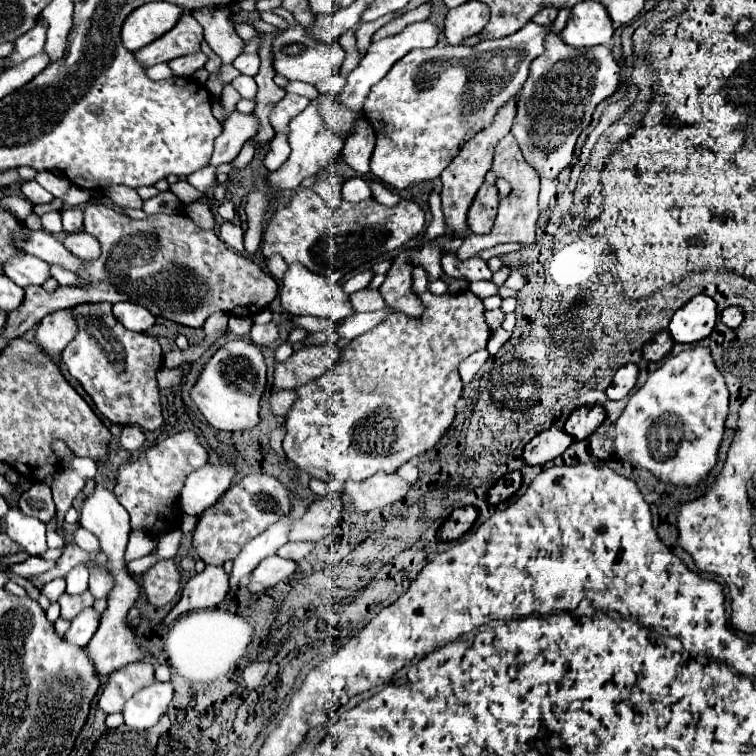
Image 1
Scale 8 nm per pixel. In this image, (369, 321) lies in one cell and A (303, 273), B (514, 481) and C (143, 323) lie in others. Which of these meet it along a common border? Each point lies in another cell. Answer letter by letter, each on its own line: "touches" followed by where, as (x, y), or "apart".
A: touches (345, 318)
B: apart
C: apart

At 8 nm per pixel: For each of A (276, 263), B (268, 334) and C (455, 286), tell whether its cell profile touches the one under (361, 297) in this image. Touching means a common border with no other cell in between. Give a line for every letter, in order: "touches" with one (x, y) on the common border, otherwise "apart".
A: apart
B: apart
C: apart

